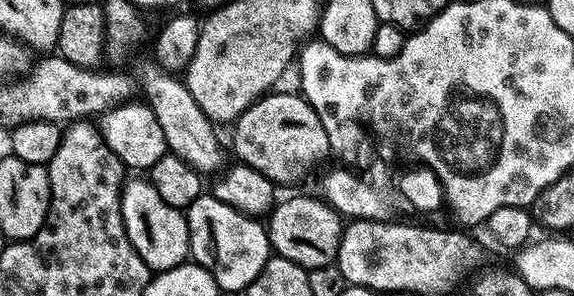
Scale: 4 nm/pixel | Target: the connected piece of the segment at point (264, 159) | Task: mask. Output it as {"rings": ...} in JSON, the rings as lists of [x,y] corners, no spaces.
{"rings":[[[273,90],[251,104],[234,121],[232,148],[241,164],[266,174],[273,184],[283,186],[298,179],[307,168],[318,163],[328,152],[330,141],[316,111],[303,95]]]}

